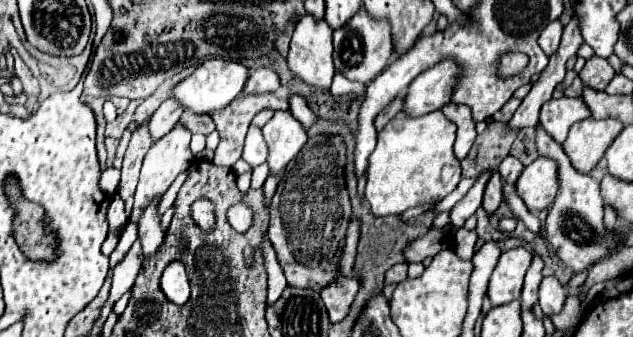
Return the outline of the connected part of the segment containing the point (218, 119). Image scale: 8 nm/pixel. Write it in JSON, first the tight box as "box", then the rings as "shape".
{"box":[211,93,289,167],"shape":[[[275,93],[265,95],[239,95],[229,103],[229,107],[221,111],[213,111],[211,119],[215,121],[215,127],[219,131],[219,147],[215,149],[215,161],[213,165],[233,167],[237,159],[241,159],[243,151],[243,139],[247,133],[247,127],[255,113],[261,109],[289,109],[287,99],[279,99]]]}

